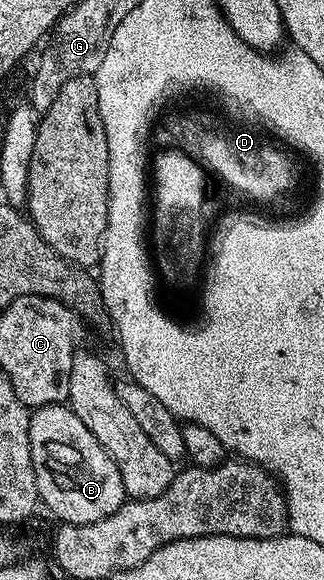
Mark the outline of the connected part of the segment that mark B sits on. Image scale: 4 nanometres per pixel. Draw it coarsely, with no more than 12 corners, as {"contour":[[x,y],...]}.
{"contour":[[66,405],[31,414],[38,497],[63,524],[128,496],[116,461]]}

